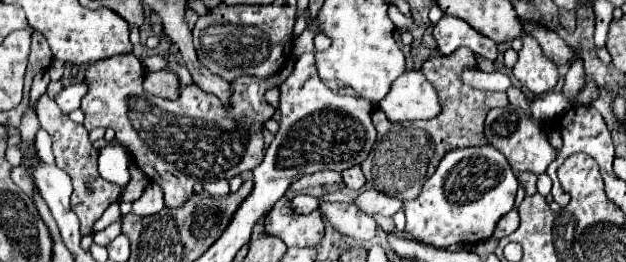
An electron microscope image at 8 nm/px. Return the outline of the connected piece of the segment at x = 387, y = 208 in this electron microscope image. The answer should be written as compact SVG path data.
M367 189L365 193L361 193L357 197L355 205L369 215L377 215L377 213L379 215L395 215L403 207L403 201L397 197L389 197L385 193L379 193L377 189Z

